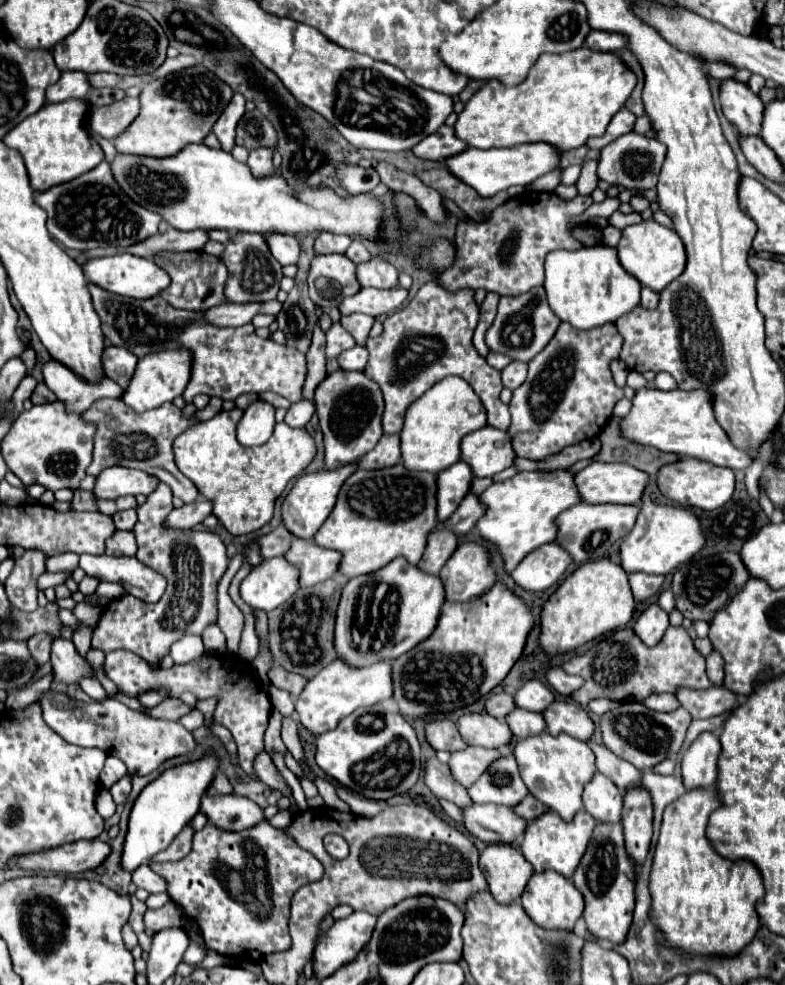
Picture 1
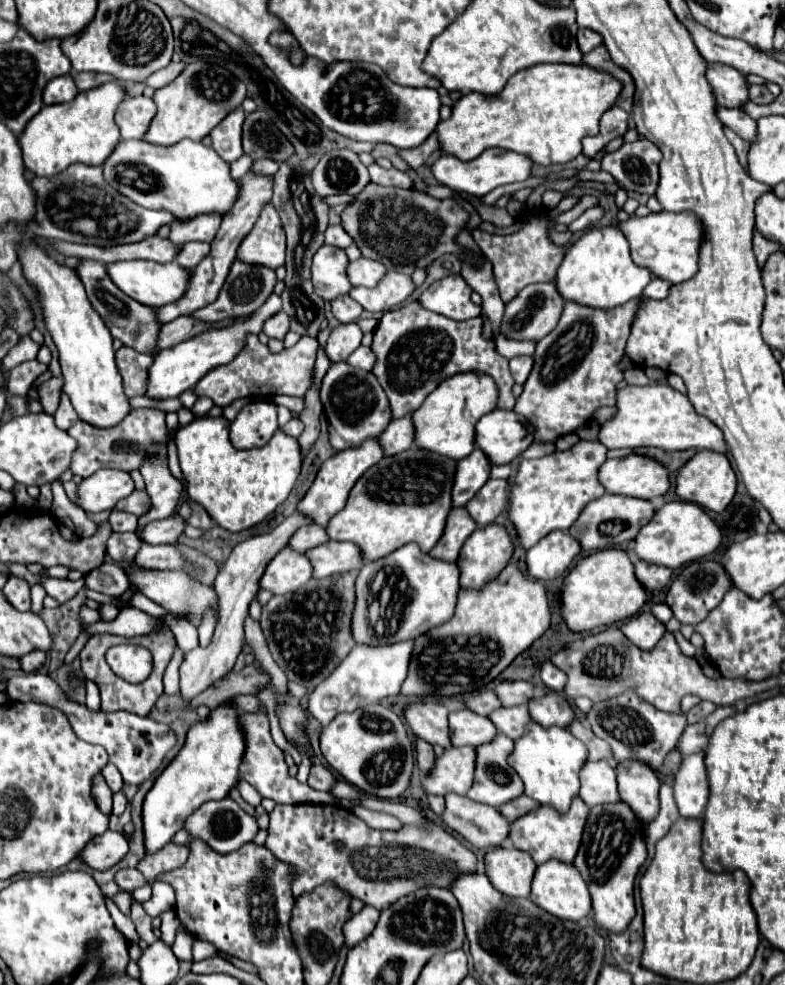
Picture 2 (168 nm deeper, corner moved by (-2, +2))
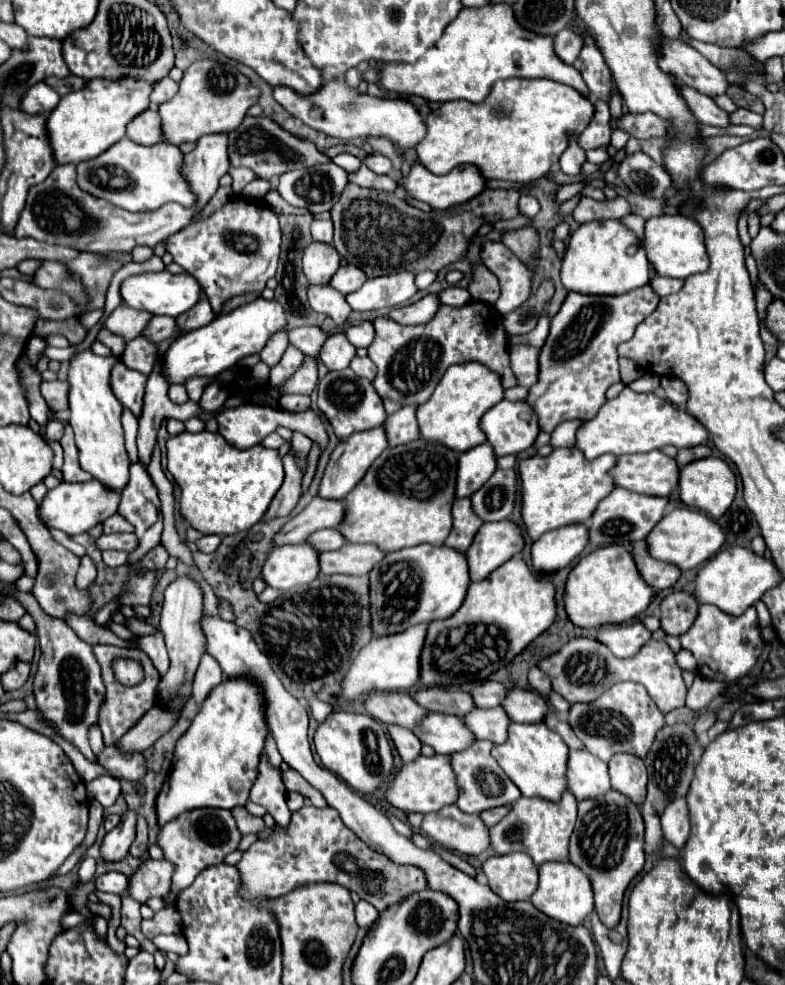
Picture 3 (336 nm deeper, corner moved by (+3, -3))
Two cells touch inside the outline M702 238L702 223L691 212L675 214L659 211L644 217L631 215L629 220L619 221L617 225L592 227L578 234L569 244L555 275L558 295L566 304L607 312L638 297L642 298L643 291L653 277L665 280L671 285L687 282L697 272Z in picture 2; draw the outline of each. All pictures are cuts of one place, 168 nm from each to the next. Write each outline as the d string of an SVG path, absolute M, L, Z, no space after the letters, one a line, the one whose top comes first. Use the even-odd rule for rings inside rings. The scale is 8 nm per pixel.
M659 211L647 216L631 215L629 220L618 222L619 228L628 240L634 263L650 270L654 278L660 278L677 285L687 282L697 272L699 248L703 238L702 223L691 212L675 214Z
M617 225L596 226L587 229L569 244L566 255L557 268L555 285L559 297L566 304L604 312L617 309L638 297L652 280L650 270L634 263L628 240Z

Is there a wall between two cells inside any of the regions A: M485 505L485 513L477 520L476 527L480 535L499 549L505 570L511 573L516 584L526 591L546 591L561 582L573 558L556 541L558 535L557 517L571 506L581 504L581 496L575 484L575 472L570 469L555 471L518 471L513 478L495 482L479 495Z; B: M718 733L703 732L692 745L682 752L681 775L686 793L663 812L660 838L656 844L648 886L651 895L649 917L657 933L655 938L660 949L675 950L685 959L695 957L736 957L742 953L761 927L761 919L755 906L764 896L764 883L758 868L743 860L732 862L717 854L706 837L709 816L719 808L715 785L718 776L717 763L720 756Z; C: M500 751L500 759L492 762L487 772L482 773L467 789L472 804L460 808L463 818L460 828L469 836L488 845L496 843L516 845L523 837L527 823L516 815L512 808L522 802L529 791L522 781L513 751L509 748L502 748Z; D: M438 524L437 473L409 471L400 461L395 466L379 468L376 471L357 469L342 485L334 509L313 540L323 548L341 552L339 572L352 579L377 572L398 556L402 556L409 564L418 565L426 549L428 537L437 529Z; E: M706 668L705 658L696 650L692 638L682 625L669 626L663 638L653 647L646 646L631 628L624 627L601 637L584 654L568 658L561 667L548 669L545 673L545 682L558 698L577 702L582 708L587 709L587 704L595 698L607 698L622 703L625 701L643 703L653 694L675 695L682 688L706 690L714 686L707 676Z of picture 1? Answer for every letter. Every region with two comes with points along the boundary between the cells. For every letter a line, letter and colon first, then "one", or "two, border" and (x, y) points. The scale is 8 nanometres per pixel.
A: two, border (554, 542), (544, 543), (530, 551), (511, 570), (511, 573)
B: two, border (713, 788), (696, 788), (686, 791)
C: two, border (472, 803), (494, 803), (507, 805), (511, 808)
D: one
E: two, border (560, 667), (568, 673), (578, 675), (583, 680), (568, 697), (569, 699)

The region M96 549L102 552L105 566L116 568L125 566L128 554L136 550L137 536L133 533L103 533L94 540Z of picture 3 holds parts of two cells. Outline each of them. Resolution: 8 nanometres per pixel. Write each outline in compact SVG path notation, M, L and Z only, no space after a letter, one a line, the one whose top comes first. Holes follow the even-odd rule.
M103 533L98 539L94 540L96 549L103 552L107 550L120 550L131 553L136 550L137 536L133 533Z
M107 550L102 552L103 563L105 563L105 566L110 568L125 566L127 562L127 557L127 551Z

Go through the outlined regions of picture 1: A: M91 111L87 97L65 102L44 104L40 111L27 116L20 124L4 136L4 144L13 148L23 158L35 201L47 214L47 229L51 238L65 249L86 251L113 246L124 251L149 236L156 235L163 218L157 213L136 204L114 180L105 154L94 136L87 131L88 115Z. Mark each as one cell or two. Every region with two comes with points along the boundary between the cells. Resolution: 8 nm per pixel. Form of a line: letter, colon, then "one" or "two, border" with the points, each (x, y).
A: two, border (103, 161), (73, 179), (35, 193)

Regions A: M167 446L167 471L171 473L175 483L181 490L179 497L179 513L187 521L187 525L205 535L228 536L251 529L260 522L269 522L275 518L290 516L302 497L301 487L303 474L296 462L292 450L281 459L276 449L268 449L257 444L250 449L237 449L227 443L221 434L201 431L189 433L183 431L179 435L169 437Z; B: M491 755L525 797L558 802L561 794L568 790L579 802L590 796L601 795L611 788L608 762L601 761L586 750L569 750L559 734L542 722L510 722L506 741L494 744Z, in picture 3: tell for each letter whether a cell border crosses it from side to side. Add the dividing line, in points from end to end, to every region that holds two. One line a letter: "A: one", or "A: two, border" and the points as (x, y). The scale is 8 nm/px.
A: two, border (282, 459), (282, 482), (270, 500), (262, 521)
B: two, border (570, 750), (567, 754), (565, 770), (565, 785), (568, 789)

